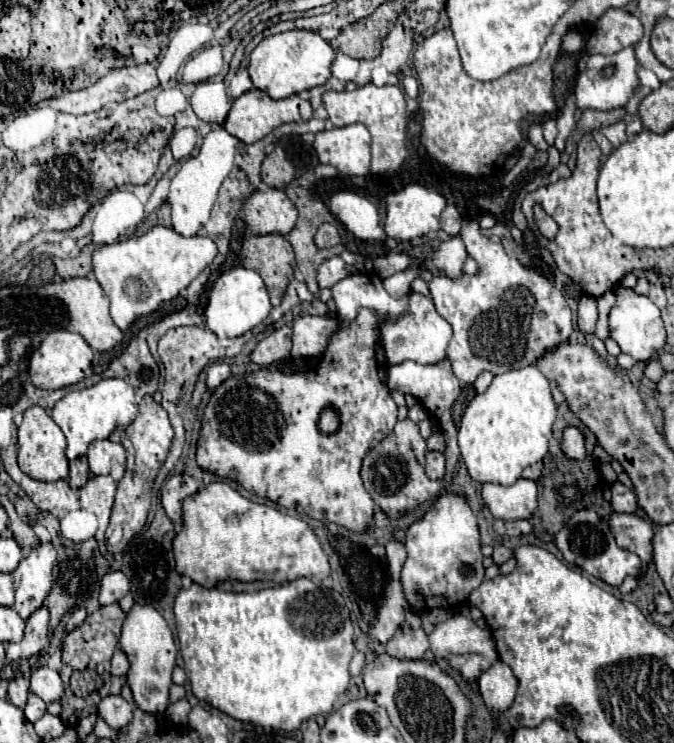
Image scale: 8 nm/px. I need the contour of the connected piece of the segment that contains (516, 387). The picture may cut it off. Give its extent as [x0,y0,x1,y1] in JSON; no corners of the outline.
[458,365,556,485]

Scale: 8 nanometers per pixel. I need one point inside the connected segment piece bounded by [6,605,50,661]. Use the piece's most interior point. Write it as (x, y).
(36, 636)

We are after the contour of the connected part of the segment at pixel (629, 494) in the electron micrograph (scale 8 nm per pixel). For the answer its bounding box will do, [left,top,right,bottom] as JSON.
[610,481,638,513]

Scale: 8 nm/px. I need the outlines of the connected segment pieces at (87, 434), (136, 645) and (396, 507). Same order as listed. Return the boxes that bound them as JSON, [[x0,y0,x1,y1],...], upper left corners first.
[[52,379,138,461],[120,605,178,717],[362,417,444,517]]

